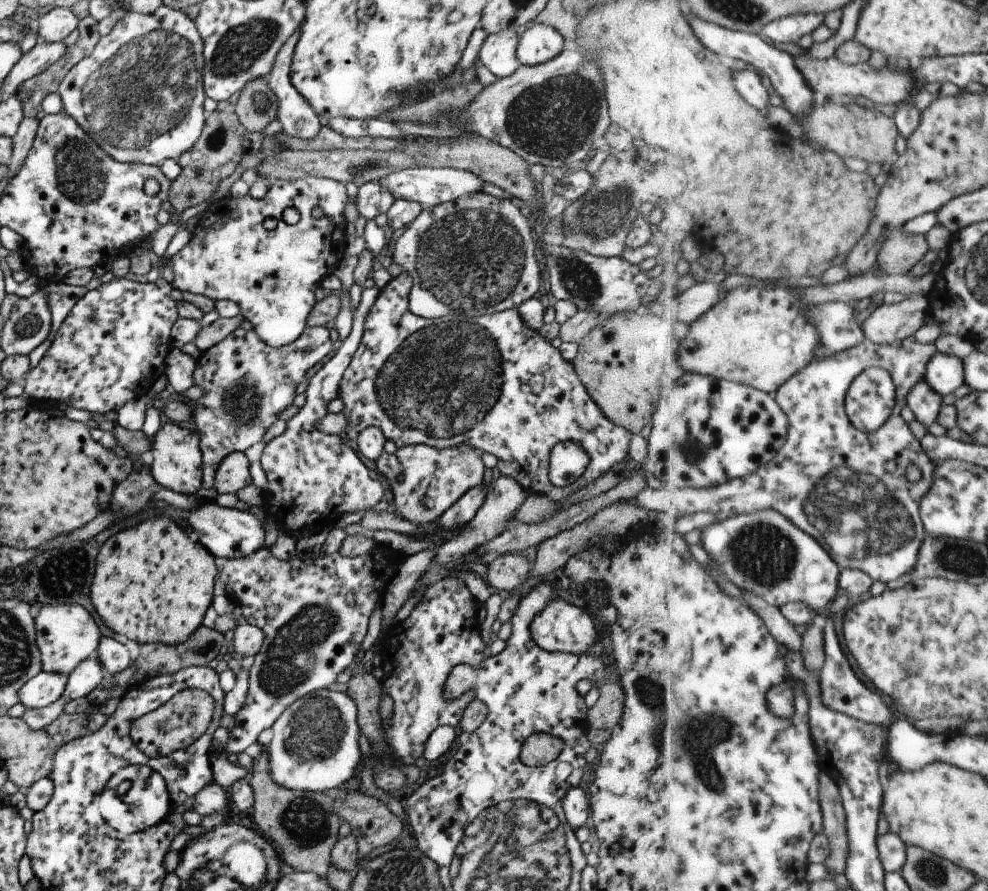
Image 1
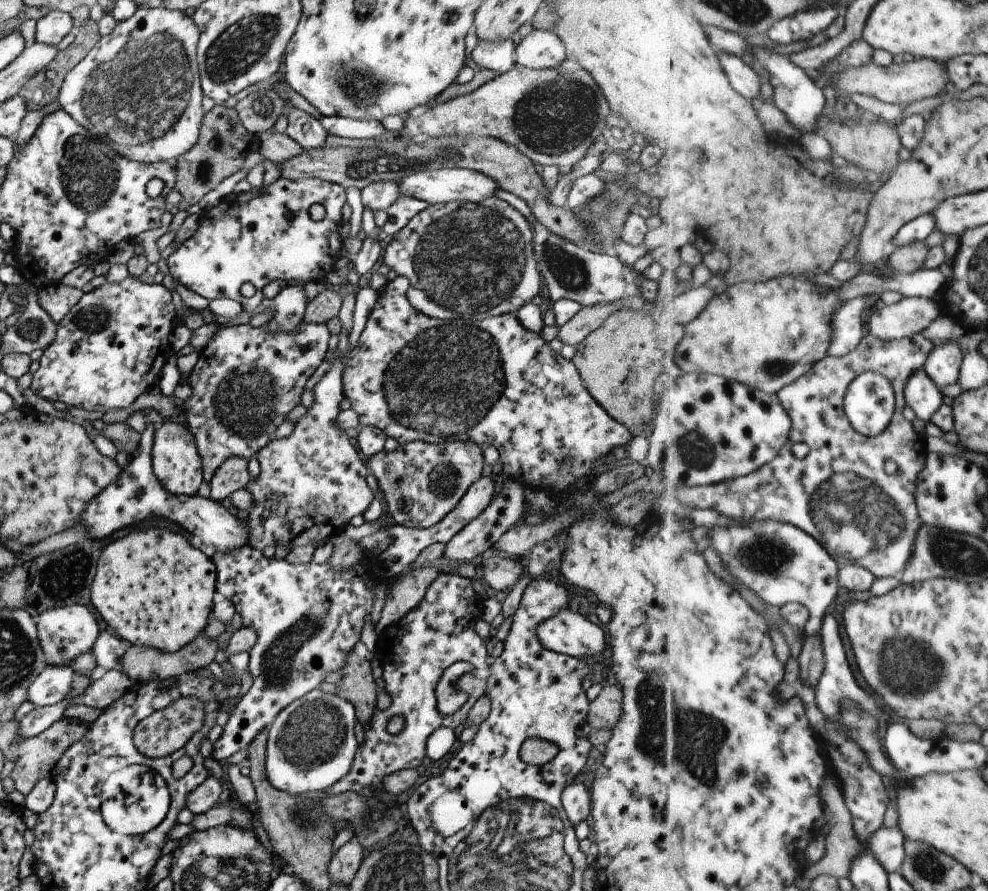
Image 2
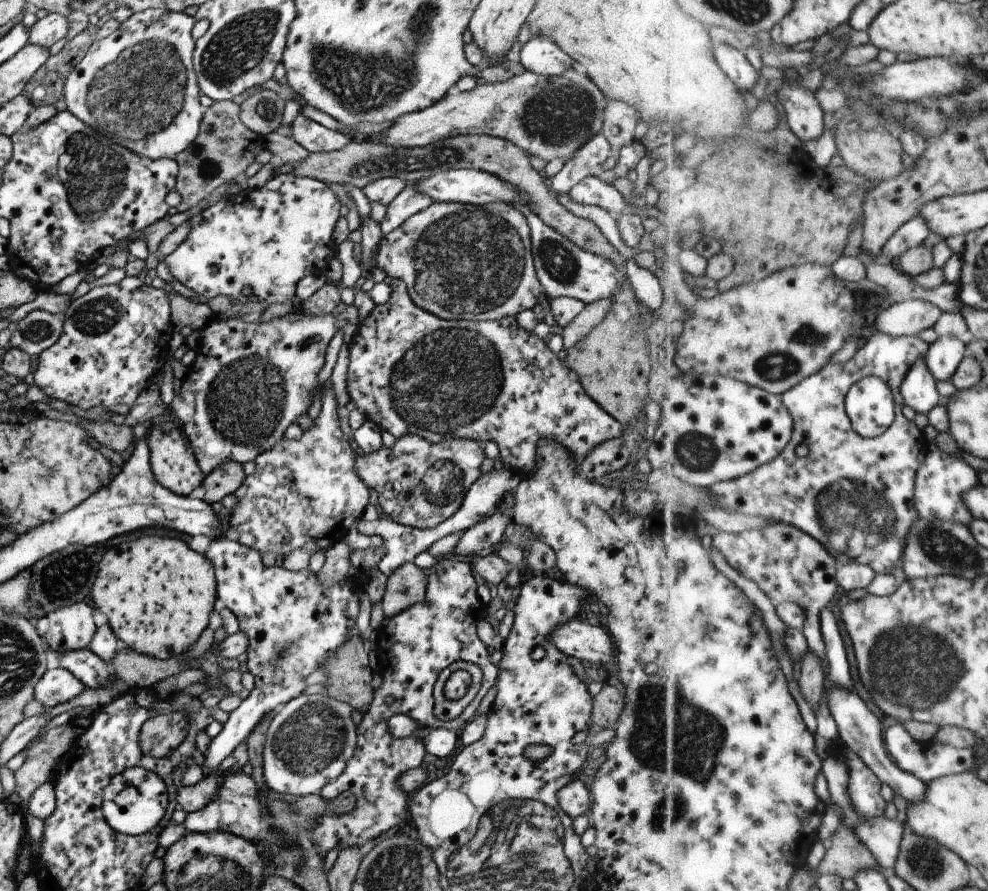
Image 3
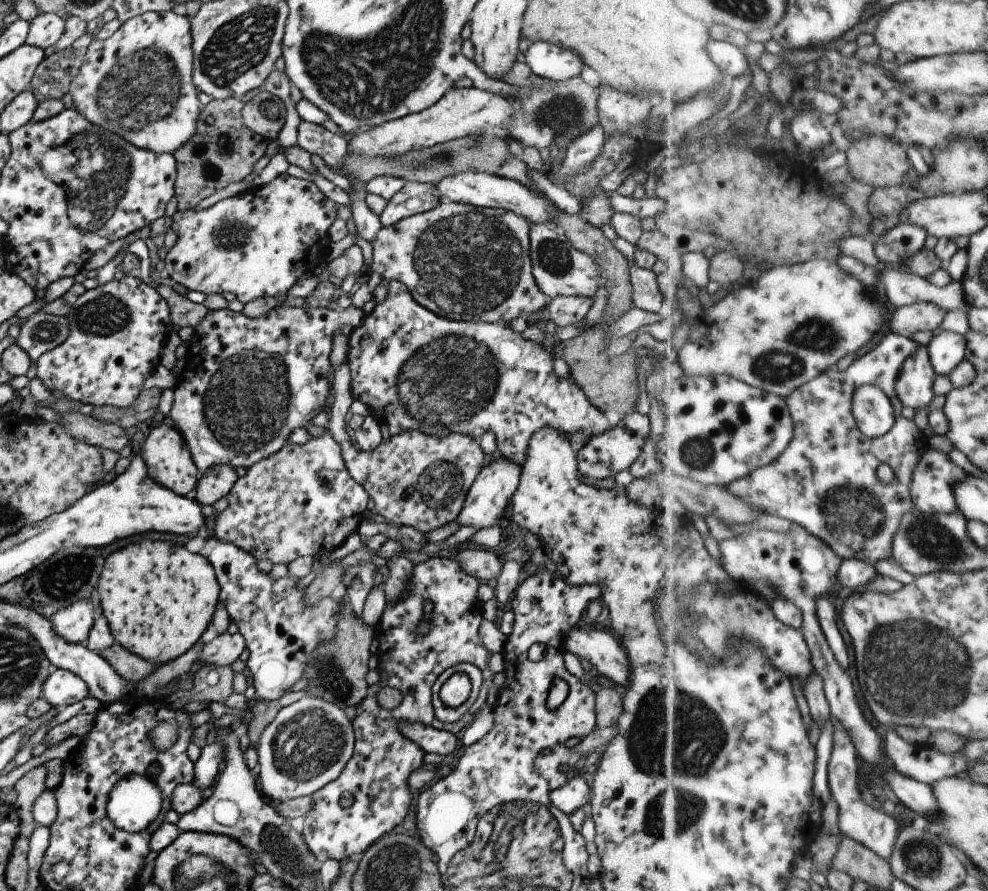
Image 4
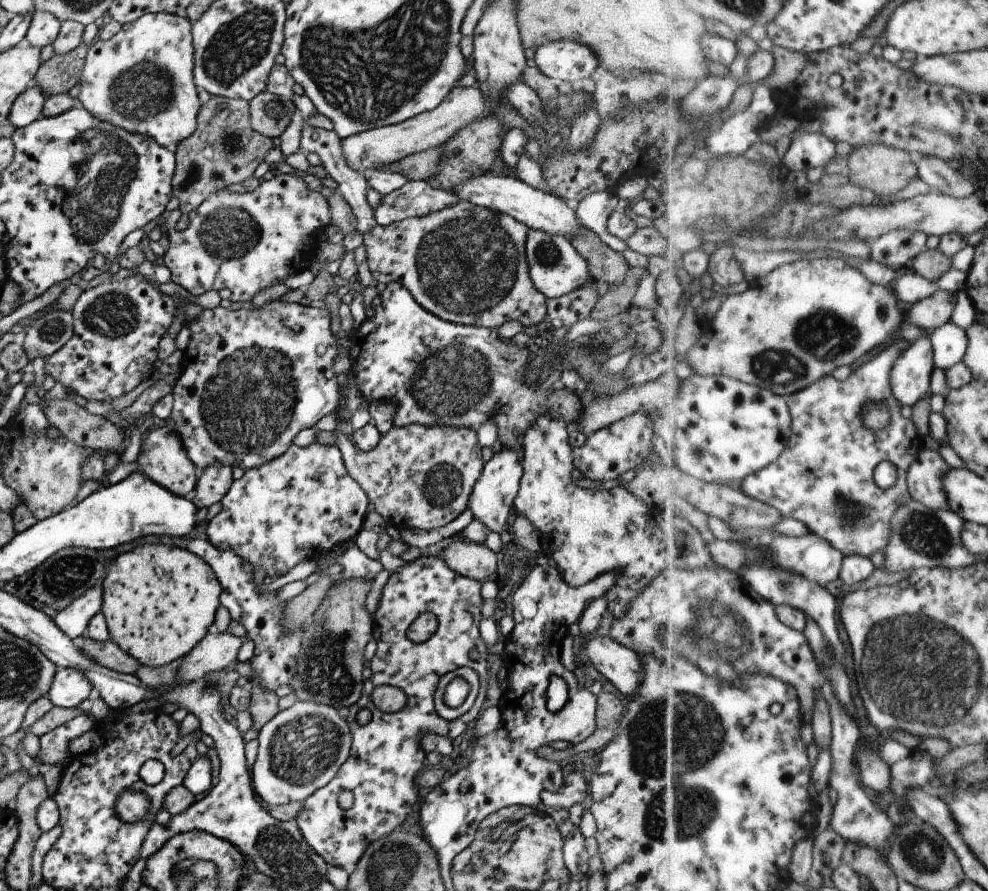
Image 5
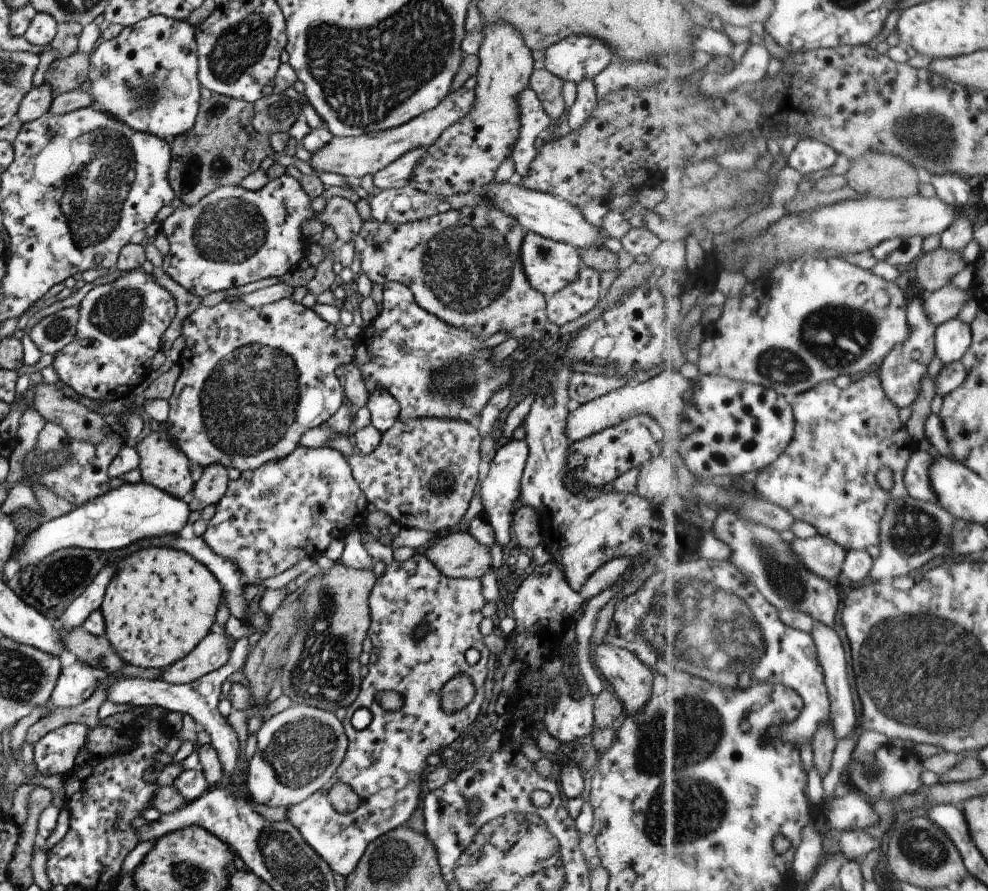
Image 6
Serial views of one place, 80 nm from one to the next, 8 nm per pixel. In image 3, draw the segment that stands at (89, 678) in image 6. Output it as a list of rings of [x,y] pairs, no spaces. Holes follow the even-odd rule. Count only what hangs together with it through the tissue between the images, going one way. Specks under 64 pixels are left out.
[[[46,670],[39,682],[33,686],[33,699],[49,709],[79,696],[83,688],[84,685],[67,670]]]

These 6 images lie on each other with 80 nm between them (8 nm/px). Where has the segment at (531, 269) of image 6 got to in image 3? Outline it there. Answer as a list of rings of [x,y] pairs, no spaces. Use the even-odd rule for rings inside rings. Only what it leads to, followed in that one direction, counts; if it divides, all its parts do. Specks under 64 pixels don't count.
[[[517,202],[517,204],[510,205],[518,210],[523,218],[526,218],[537,281],[543,287],[548,300],[563,296],[579,300],[586,305],[600,299],[609,299],[615,294],[615,290],[626,286],[628,279],[623,269],[619,270],[609,260],[603,260],[591,252],[577,248],[575,244],[567,241],[555,230],[545,226],[524,204]]]

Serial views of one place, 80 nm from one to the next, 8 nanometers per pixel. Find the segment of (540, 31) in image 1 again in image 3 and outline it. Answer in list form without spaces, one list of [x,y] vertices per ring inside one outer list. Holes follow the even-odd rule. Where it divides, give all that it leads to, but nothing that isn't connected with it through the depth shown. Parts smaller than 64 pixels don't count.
[[[543,34],[532,35],[519,50],[519,64],[524,70],[541,76],[558,76],[573,61],[551,38]]]

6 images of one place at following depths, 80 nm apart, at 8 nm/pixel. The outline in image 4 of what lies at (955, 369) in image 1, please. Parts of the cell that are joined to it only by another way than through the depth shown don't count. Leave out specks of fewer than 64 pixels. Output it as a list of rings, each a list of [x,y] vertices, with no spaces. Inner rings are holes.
[[[939,329],[928,344],[936,374],[951,374],[966,359],[967,345],[967,339],[962,334]]]

